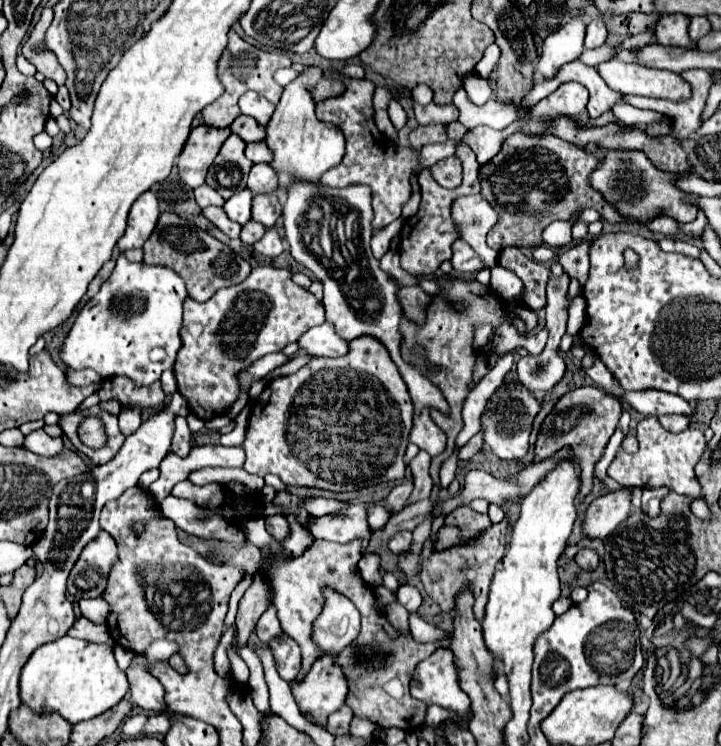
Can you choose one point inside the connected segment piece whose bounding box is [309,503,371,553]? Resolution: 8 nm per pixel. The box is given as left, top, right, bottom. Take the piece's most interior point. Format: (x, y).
(352, 524)

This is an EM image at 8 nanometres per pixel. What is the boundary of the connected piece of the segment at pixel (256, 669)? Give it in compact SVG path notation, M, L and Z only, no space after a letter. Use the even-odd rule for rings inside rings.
M236 631L232 640L232 646L237 649L239 657L247 664L250 672L248 687L250 689L250 694L253 698L253 703L260 713L265 713L269 710L269 691L268 686L265 682L264 671L262 663L249 649L247 645L238 647L236 643Z

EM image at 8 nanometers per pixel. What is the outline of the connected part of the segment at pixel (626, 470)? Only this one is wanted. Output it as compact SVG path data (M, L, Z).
M645 417L637 425L637 441L639 451L637 453L625 453L623 449L617 451L615 459L611 461L607 475L621 483L623 487L641 487L641 489L655 489L655 487L669 487L675 493L697 497L701 487L695 479L695 465L699 457L705 451L705 435L699 429L685 429L683 433L669 433L665 431L657 417Z

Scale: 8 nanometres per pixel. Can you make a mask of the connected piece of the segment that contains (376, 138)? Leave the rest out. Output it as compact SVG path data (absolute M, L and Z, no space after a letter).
M327 71L327 77L339 77L341 81L347 83L347 91L341 97L327 99L321 105L317 105L317 117L321 121L331 121L339 125L339 129L345 135L347 141L347 153L343 161L329 169L323 177L321 183L329 187L349 187L349 185L369 185L373 191L373 229L383 229L391 221L395 221L401 215L403 203L411 195L411 175L427 169L429 165L455 155L457 141L447 139L445 143L433 143L433 145L423 145L419 151L413 147L401 147L397 143L387 143L387 139L379 133L379 129L373 123L373 83L367 79L347 79L337 73Z

